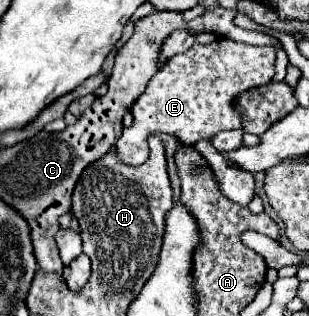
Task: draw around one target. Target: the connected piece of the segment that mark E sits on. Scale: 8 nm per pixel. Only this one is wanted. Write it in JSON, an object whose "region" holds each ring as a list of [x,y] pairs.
{"region":[[[219,37],[209,45],[193,45],[189,51],[175,55],[149,81],[145,93],[133,103],[133,125],[123,129],[115,151],[123,163],[141,165],[147,159],[145,139],[151,133],[167,133],[183,145],[195,145],[199,139],[211,139],[225,129],[241,129],[241,115],[233,107],[239,93],[261,87],[273,79],[273,47],[255,47]]]}

